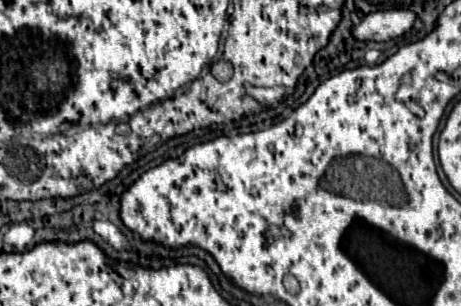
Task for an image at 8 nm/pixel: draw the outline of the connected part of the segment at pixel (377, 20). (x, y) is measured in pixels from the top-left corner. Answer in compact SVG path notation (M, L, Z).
M406 9L376 11L362 19L360 25L352 29L352 35L360 41L390 41L414 27L416 13Z

